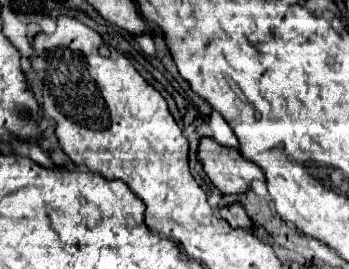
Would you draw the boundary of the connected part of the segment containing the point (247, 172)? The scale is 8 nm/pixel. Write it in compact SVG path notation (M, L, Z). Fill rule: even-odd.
M199 138L197 158L205 168L209 180L225 194L239 194L249 190L253 178L263 180L259 166L241 156L237 148L227 148L213 138Z

